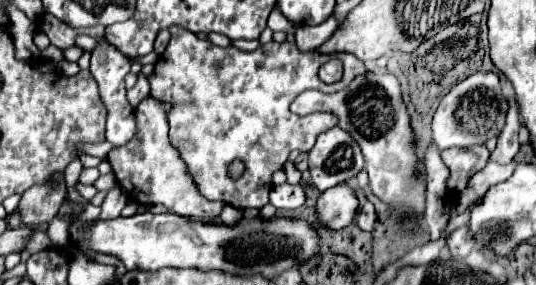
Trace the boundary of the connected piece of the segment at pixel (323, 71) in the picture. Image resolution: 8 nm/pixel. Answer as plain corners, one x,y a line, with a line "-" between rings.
332,58
330,62
326,62
322,68
320,68
320,74
318,78
324,82
324,84
332,84
332,82
338,82
342,78
342,62

